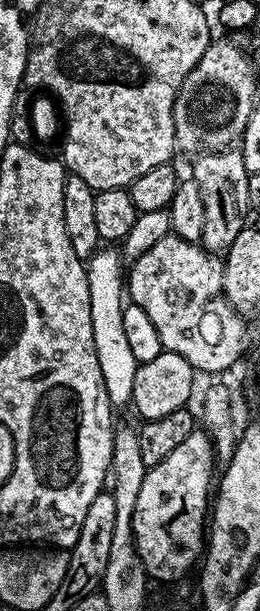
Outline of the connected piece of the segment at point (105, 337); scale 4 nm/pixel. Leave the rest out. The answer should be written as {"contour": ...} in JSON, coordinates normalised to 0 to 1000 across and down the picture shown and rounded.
{"contour":[[[446,404],[373,408],[335,422],[331,439],[346,470],[346,542],[362,542],[362,574],[377,581],[377,601],[392,606],[392,627],[435,666],[488,664],[508,653],[531,592],[515,588],[469,530],[485,498],[485,434],[465,409]]]}

